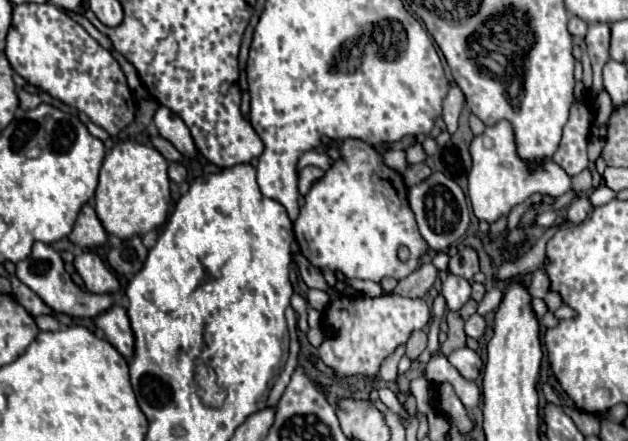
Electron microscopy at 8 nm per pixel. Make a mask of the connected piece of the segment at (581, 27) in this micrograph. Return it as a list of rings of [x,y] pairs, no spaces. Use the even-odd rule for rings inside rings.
[[[570,16],[568,30],[570,30],[570,34],[572,34],[572,36],[576,36],[576,38],[584,38],[584,36],[586,36],[586,32],[588,32],[588,24],[586,24],[582,18]]]

